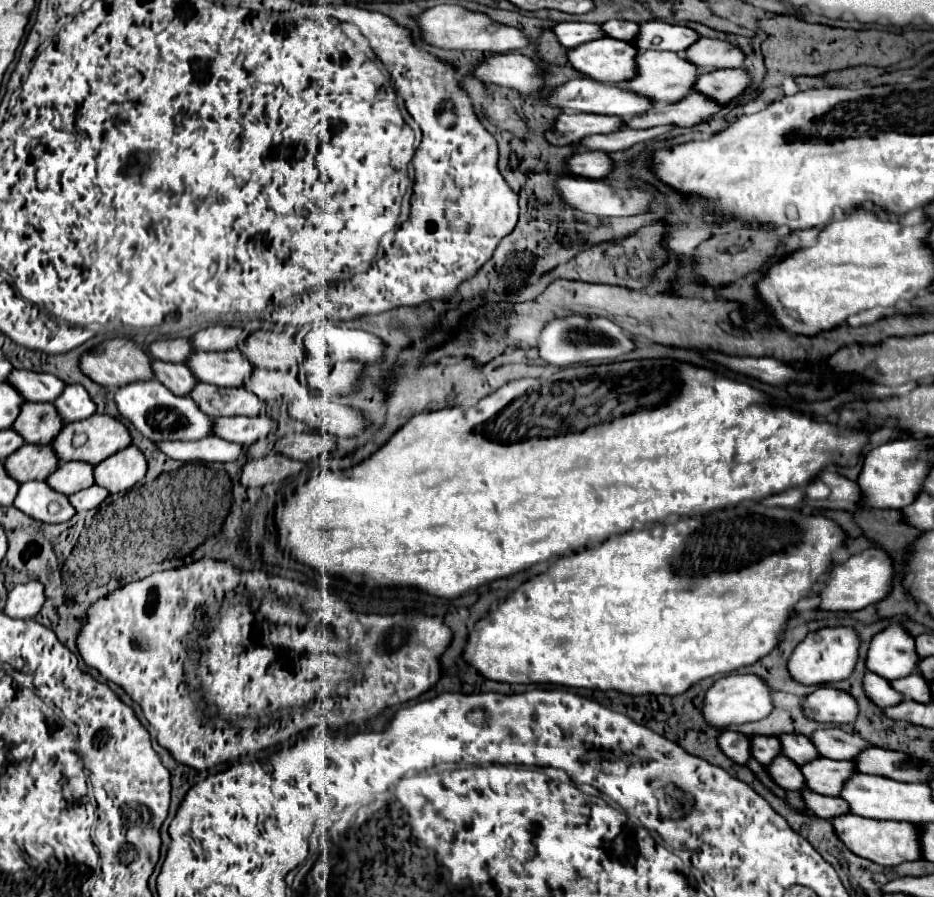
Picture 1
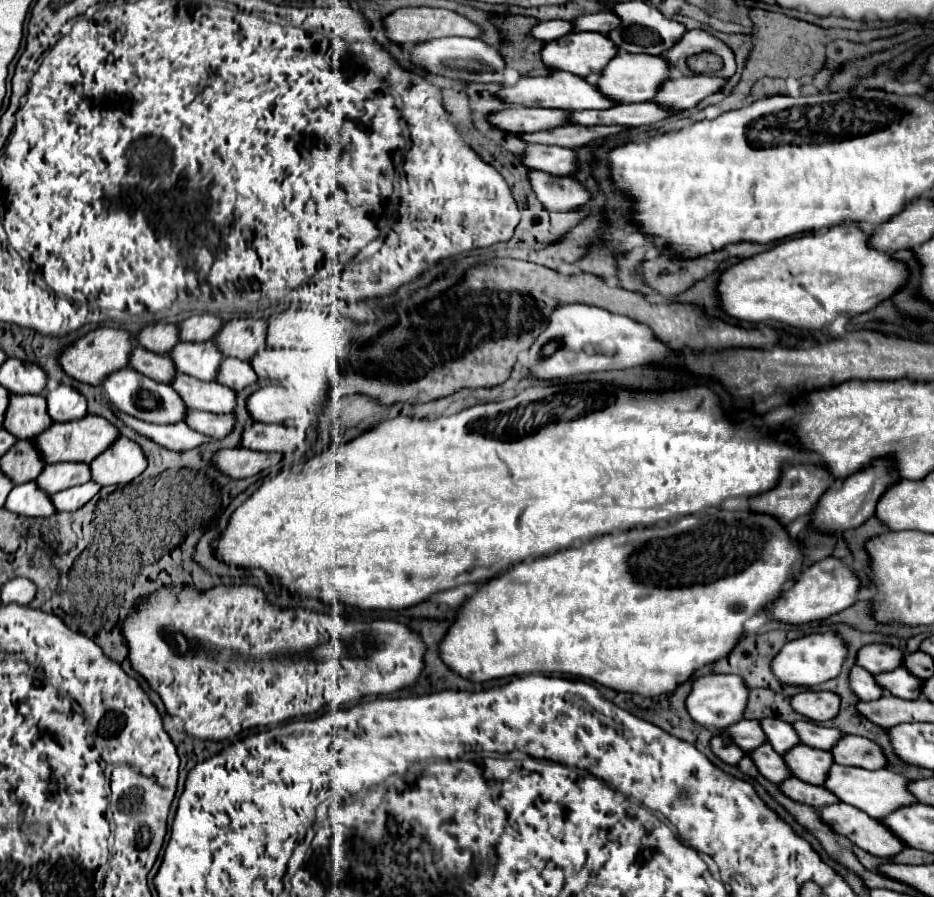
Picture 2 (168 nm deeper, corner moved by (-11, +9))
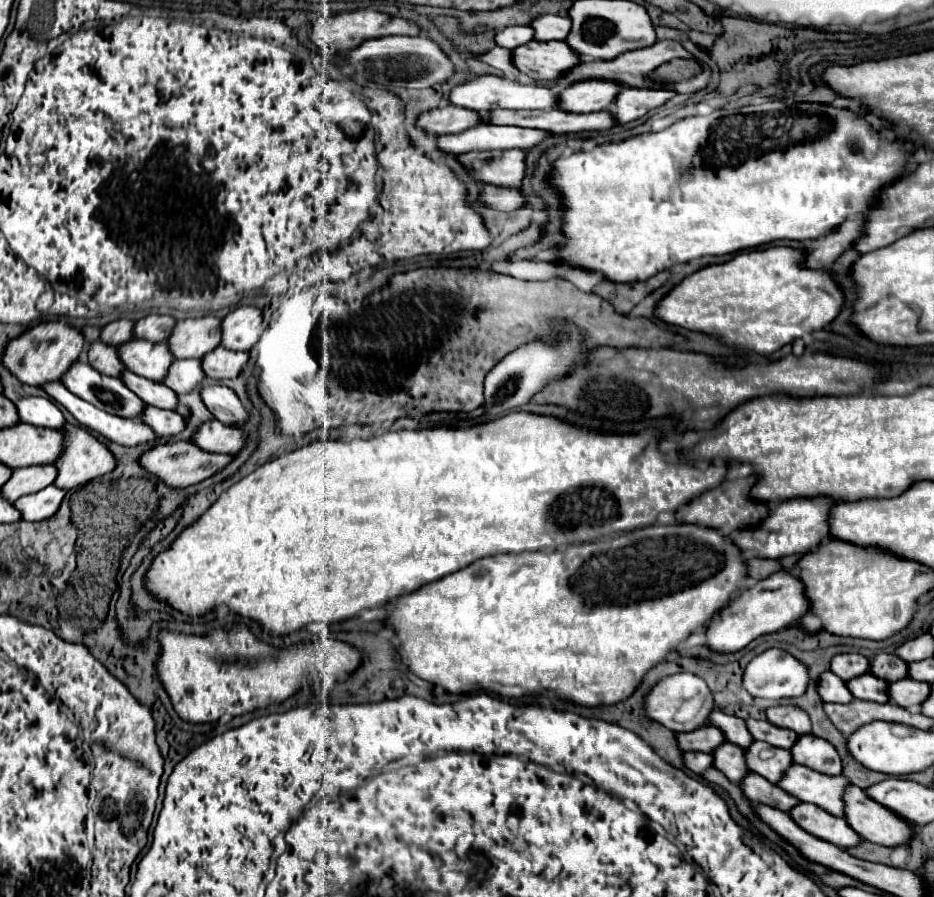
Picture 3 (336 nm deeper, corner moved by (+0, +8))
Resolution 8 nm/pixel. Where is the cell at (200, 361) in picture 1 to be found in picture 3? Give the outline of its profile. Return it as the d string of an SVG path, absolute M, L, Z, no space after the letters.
M131 339L117 347L119 359L127 365L127 371L147 377L151 381L163 381L173 355L165 343L151 343L143 339Z

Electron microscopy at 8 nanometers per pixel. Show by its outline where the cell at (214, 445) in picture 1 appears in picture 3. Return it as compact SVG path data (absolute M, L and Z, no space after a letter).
M51 381L47 385L41 385L41 389L53 401L63 405L79 421L79 425L103 435L105 439L109 439L113 443L129 447L131 443L141 445L141 443L147 443L147 441L155 439L155 433L147 425L143 425L141 421L123 419L123 417L105 413L105 411L93 407L91 403L87 403L87 401L75 397L73 393L69 393L63 385L59 385L59 381Z

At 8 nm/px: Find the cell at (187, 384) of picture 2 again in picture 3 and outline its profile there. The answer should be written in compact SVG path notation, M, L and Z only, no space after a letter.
M125 371L123 377L119 379L123 381L123 385L127 385L127 389L137 393L137 397L143 397L147 405L153 405L159 409L175 409L177 405L177 393L157 381L149 381L131 371Z

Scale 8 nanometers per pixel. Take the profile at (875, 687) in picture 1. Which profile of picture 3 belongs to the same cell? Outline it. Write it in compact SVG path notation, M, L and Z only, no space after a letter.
M825 671L819 675L817 689L819 689L819 697L825 703L847 703L853 699L847 685L843 681L839 681L839 677L831 671Z

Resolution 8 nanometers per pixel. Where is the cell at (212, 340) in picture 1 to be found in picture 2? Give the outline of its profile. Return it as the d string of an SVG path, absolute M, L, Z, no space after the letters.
M198 314L190 316L180 324L180 340L184 342L206 342L216 336L216 332L222 330L222 324L226 324L222 318L212 314Z

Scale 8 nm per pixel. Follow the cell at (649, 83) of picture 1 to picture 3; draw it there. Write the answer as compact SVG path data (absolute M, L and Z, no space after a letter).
M579 81L557 93L559 109L567 113L605 111L615 99L621 85L613 81Z

